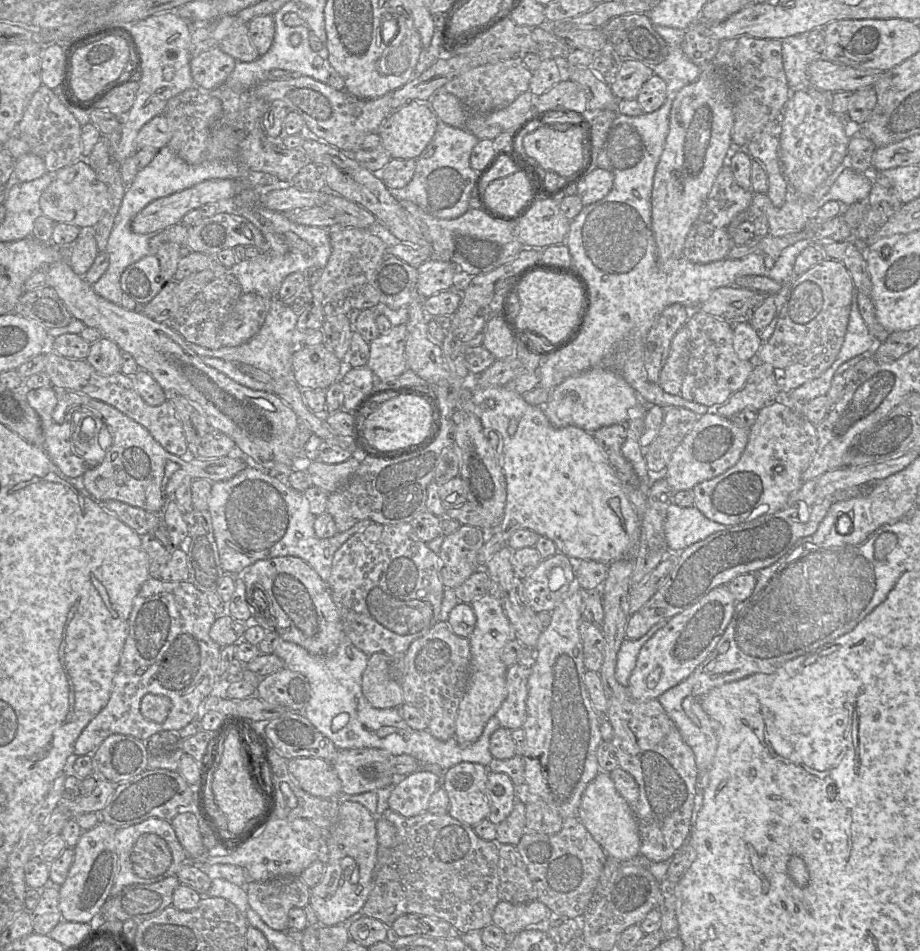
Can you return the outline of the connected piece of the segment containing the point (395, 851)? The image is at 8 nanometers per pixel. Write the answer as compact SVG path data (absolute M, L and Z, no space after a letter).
M388 808L382 816L394 826L396 835L391 848L377 850L373 888L362 907L364 916L380 920L387 928L403 914L436 916L450 923L460 934L481 931L492 923L494 909L500 901L498 844L495 841L479 838L473 827L448 813L436 815L426 811L413 817L404 817Z

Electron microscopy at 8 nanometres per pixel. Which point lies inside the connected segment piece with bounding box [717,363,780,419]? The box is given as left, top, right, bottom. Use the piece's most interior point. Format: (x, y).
(760, 389)

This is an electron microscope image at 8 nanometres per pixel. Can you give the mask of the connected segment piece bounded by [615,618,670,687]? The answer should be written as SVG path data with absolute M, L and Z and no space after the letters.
M664 618L653 625L650 630L639 639L625 638L621 643L617 653L615 678L617 682L624 687L628 686L629 677L635 668L637 657L642 646L662 627L664 627L670 618Z

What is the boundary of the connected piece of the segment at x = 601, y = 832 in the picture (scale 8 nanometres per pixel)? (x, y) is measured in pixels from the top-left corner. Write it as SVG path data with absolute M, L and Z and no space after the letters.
M599 771L585 789L578 810L578 819L607 857L627 863L639 855L641 842L632 807L618 793L608 772Z

